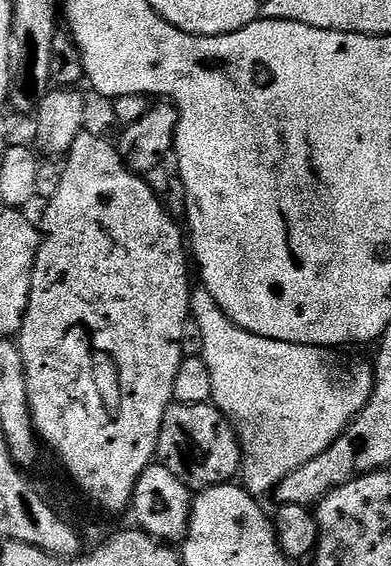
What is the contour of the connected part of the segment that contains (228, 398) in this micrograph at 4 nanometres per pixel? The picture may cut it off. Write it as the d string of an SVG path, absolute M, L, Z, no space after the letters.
M200 285L190 290L189 313L203 337L200 357L207 361L207 370L211 373L211 402L239 432L243 452L239 483L249 495L272 496L283 477L295 473L295 469L303 469L307 461L315 461L319 453L345 434L349 424L369 404L373 395L373 367L370 364L353 363L349 368L340 367L333 356L336 354L324 347L271 341L271 337L247 333L247 329L235 325L235 321L219 309L219 301Z

